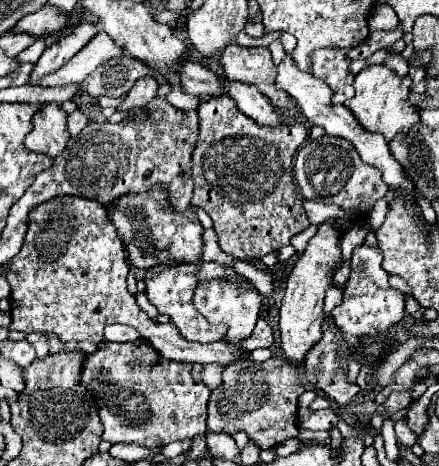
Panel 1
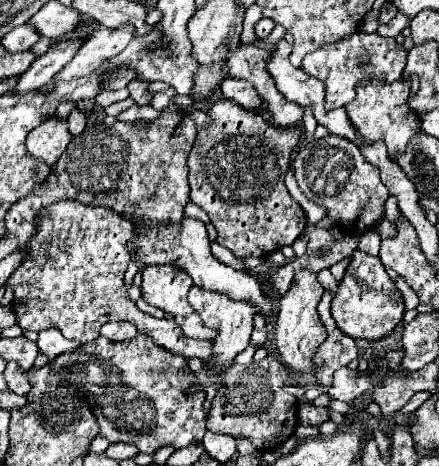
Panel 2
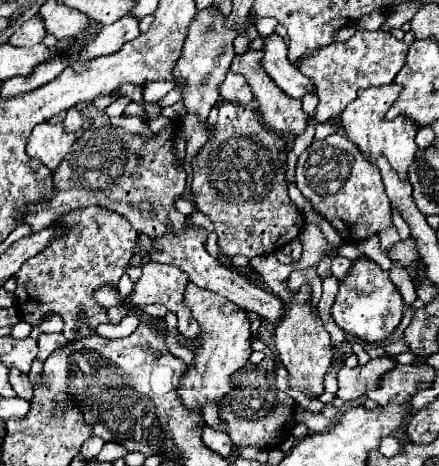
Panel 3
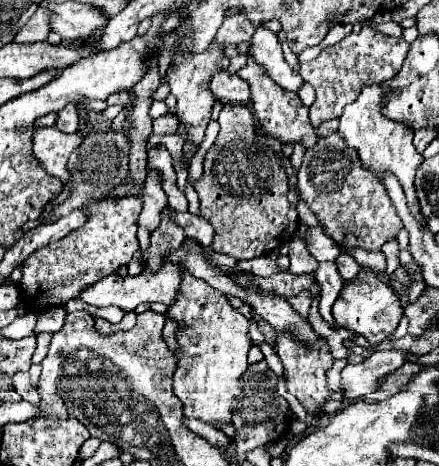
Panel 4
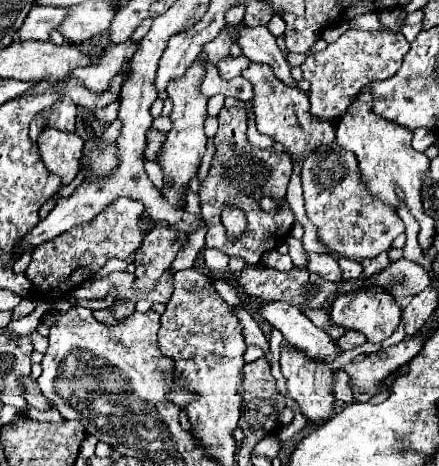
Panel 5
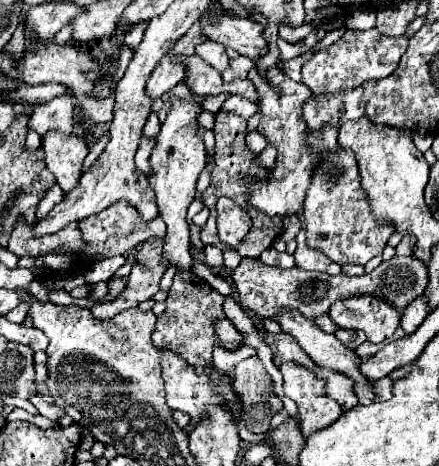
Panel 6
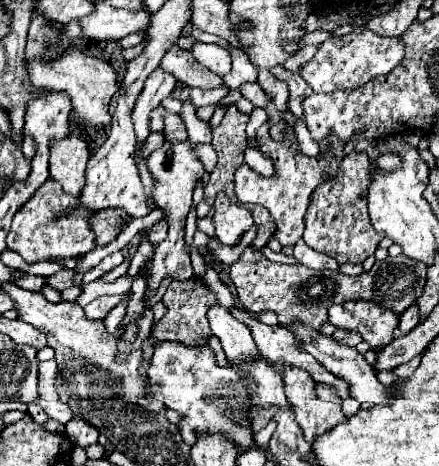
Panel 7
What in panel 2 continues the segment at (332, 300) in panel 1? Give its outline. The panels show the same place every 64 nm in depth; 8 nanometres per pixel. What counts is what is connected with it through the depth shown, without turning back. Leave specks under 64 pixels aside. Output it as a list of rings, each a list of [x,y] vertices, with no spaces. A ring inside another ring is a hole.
[[[323,269],[318,273],[318,281],[323,284],[325,290],[328,290],[332,296],[336,294],[339,282],[332,276],[329,269]]]

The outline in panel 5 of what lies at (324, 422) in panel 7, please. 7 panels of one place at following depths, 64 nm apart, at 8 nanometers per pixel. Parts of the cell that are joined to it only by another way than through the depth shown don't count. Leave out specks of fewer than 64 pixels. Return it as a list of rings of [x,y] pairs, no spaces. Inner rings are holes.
[[[282,344],[280,368],[282,368],[282,374],[284,374],[286,384],[288,384],[288,394],[298,402],[298,406],[300,406],[302,414],[306,416],[306,420],[310,420],[314,424],[322,422],[322,420],[328,420],[332,416],[332,412],[334,412],[330,364],[322,362],[322,360],[312,360],[310,356],[300,352],[298,348]]]

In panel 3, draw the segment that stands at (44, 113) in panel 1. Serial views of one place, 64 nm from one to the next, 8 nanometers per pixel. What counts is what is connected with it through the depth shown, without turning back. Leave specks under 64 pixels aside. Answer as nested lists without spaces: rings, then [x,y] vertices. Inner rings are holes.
[[[44,122],[30,132],[26,152],[28,156],[42,160],[50,170],[54,170],[74,142],[76,134],[66,134],[62,124]]]

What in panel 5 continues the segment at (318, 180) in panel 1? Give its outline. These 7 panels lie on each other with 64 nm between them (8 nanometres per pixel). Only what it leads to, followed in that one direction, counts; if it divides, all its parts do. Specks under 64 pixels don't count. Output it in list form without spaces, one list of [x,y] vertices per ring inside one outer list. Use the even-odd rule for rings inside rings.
[[[336,140],[322,144],[304,160],[302,166],[302,188],[306,200],[306,216],[318,228],[322,244],[334,254],[352,260],[374,258],[388,250],[398,234],[404,232],[404,222],[394,208],[388,208],[380,198],[368,192],[366,184],[360,182],[360,168],[352,152],[344,152]]]

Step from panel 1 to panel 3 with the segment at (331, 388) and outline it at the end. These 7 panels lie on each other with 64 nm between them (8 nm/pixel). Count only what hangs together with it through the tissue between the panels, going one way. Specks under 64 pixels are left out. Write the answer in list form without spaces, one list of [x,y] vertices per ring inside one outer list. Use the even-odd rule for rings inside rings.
[[[376,358],[376,360],[370,360],[366,366],[356,366],[352,370],[342,366],[336,376],[338,378],[336,398],[350,402],[364,396],[366,392],[378,388],[380,378],[394,366],[396,364],[392,358]]]

